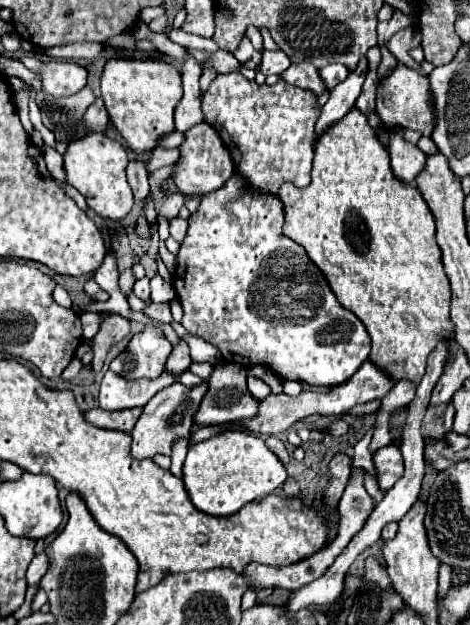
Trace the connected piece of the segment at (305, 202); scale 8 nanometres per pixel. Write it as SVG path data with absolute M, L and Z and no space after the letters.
M352 109L338 125L330 125L330 131L314 141L312 183L302 189L286 183L278 191L278 197L284 203L284 235L306 249L308 257L328 279L338 301L366 325L372 337L370 361L396 381L412 379L418 383L436 343L454 333L454 323L450 321L450 281L442 269L442 253L434 241L434 215L426 201L422 201L418 187L392 175L388 149L376 137L368 119Z

